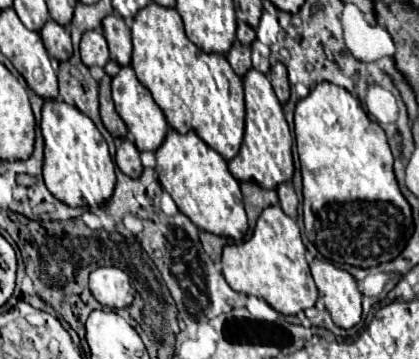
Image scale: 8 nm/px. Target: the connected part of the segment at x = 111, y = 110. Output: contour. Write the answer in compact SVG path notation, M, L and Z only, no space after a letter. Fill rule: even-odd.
M103 76L103 80L99 82L99 110L101 110L101 120L105 124L105 128L111 132L111 136L123 138L127 134L127 126L121 120L121 116L117 114L115 105L111 97L111 80L109 76Z

